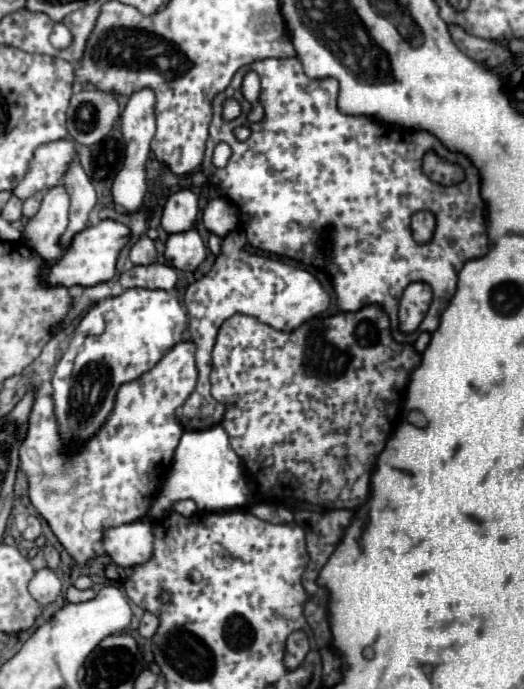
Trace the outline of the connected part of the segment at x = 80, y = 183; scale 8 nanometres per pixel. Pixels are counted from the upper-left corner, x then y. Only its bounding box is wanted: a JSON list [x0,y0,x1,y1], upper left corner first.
[62,160,96,244]

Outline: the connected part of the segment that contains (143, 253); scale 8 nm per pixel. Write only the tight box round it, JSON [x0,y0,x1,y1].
[130,236,156,264]

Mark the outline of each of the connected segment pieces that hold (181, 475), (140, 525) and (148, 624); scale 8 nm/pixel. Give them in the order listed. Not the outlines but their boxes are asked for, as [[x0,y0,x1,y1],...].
[[152,424,252,518],[102,520,152,566],[138,612,158,638]]

